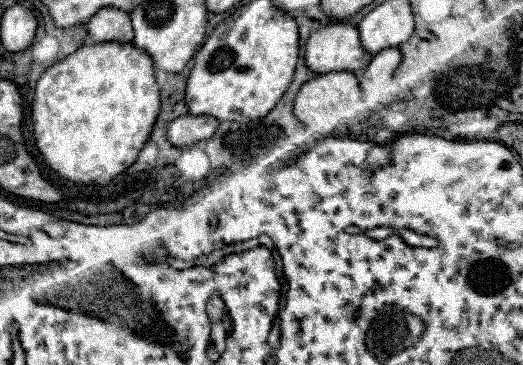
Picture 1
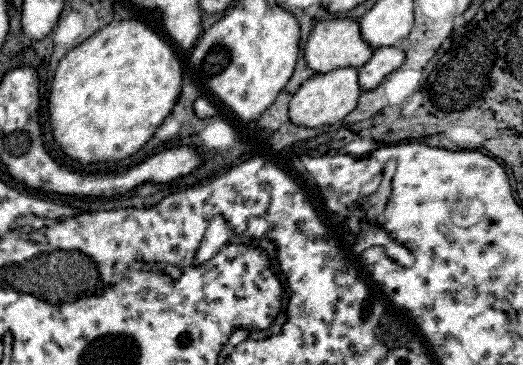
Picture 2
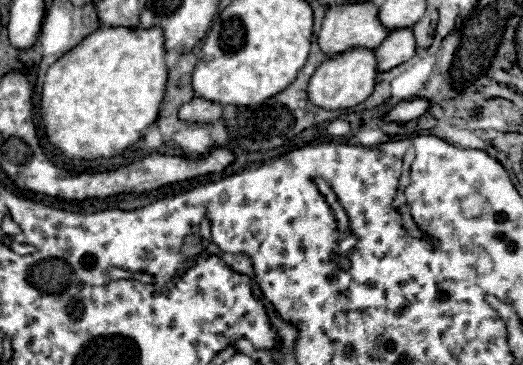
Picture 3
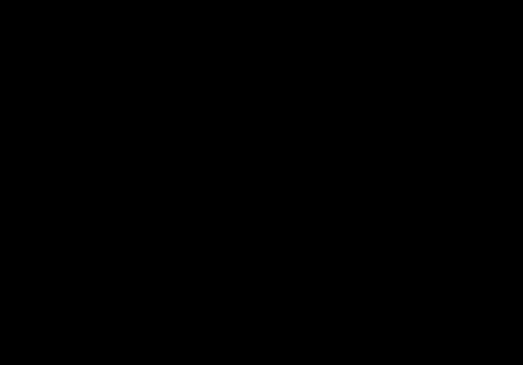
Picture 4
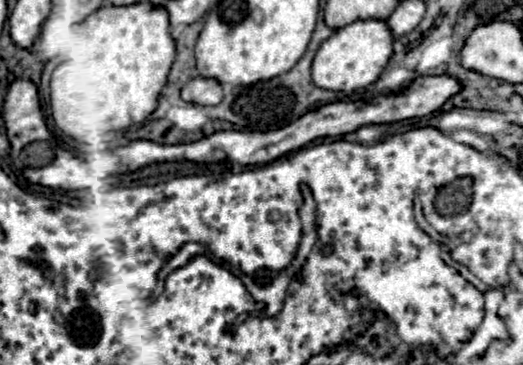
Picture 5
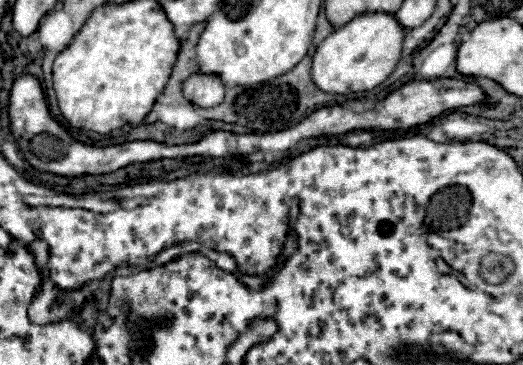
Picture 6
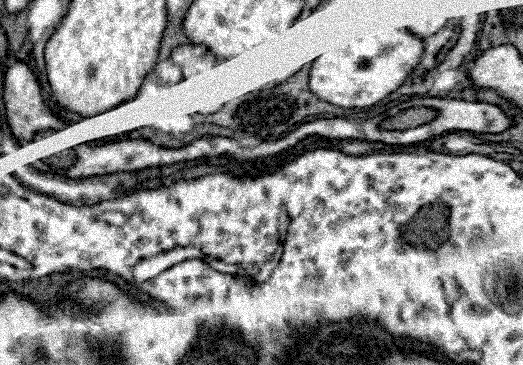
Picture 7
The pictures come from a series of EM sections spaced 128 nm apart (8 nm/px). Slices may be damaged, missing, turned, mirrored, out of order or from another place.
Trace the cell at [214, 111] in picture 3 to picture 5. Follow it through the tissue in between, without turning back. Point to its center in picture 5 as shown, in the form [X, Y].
[205, 91]

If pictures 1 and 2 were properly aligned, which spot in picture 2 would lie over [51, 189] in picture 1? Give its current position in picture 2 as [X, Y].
[65, 180]

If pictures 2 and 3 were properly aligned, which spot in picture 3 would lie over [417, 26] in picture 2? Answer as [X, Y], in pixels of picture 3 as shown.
[427, 18]

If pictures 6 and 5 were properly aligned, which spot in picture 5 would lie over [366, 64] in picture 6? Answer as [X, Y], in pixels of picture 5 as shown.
[366, 58]

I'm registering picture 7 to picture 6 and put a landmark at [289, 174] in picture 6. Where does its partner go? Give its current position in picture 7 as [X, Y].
[287, 188]

